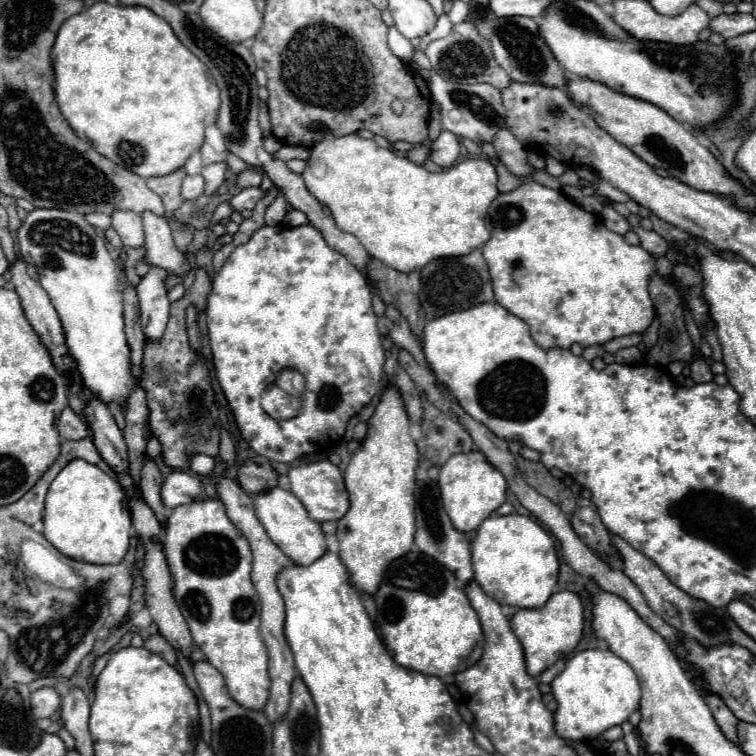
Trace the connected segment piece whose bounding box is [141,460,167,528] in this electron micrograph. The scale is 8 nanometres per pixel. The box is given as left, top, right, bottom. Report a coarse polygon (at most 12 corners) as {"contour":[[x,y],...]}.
{"contour":[[153,460],[141,472],[141,494],[161,528],[167,516],[161,502],[161,478]]}

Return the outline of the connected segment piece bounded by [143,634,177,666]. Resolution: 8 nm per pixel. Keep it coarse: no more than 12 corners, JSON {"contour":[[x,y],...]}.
{"contour":[[153,634],[143,644],[147,650],[159,654],[171,666],[177,662],[177,652],[171,644]]}

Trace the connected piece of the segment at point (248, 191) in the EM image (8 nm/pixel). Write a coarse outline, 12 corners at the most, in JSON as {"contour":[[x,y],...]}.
{"contour":[[245,188],[229,200],[235,212],[253,210],[265,196],[261,188]]}

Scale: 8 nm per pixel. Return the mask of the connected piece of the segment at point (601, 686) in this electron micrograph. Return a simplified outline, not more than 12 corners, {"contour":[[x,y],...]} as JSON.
{"contour":[[583,650],[551,682],[555,732],[593,740],[639,708],[633,668]]}

